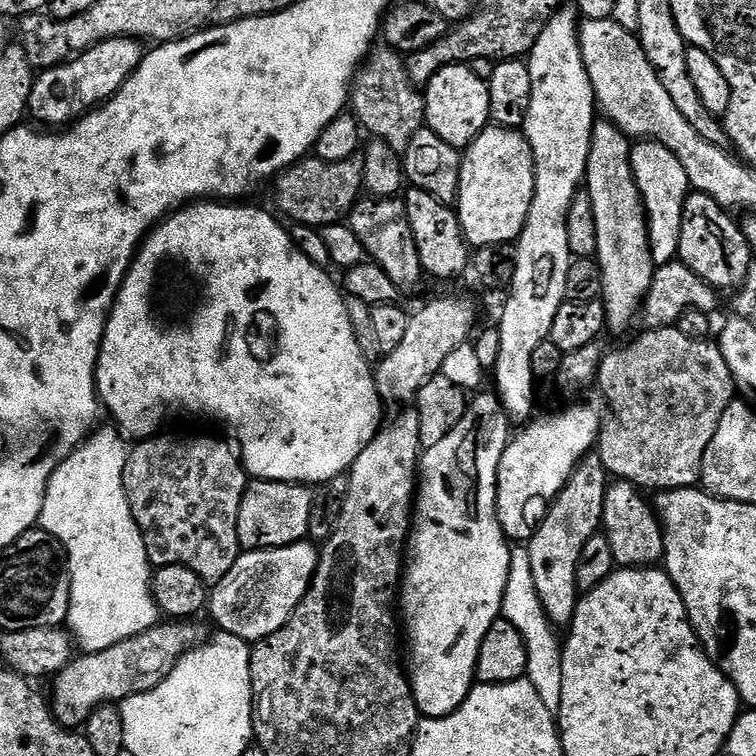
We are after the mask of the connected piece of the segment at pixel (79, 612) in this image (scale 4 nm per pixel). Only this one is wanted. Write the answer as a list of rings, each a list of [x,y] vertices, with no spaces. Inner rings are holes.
[[[115,427],[102,428],[93,431],[79,448],[57,463],[46,486],[46,498],[42,502],[38,521],[39,527],[55,538],[66,557],[72,591],[66,624],[75,643],[79,647],[81,644],[84,652],[106,650],[126,638],[156,627],[162,620],[160,607],[152,597],[153,569],[149,565],[144,539],[134,522],[124,489],[124,467],[129,449],[125,437]]]

